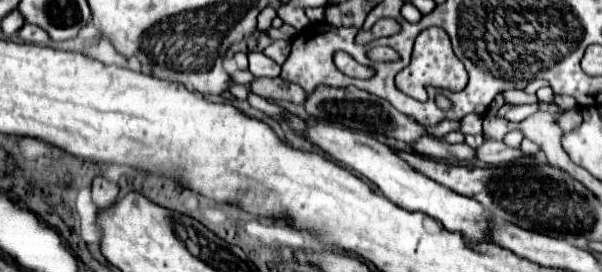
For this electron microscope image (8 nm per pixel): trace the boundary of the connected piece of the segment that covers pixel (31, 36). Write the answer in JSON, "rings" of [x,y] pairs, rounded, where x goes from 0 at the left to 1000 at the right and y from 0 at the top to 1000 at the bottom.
{"rings":[[[40,88],[30,125],[33,125],[37,154],[50,154],[50,162],[73,162],[80,147],[80,125],[73,125],[73,110],[66,110],[63,96],[53,96],[53,88]]]}

